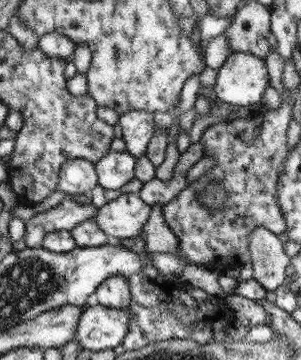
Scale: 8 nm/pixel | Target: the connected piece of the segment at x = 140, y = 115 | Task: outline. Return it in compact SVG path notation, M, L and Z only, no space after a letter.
M131 110L120 114L119 125L121 125L126 150L139 159L144 156L147 144L155 129L153 114L146 111Z

